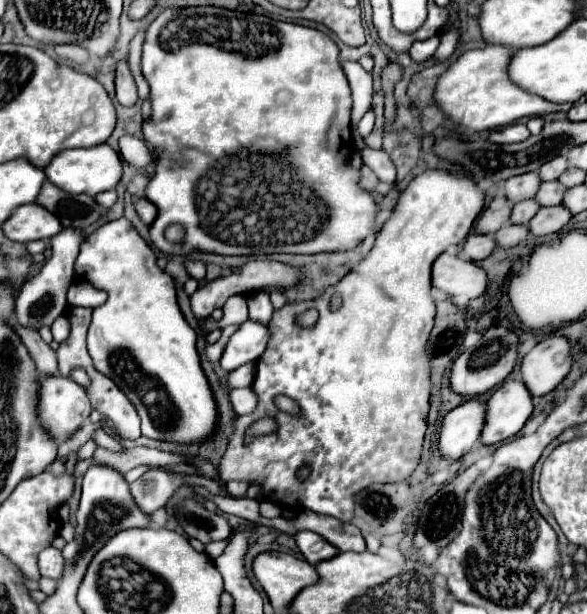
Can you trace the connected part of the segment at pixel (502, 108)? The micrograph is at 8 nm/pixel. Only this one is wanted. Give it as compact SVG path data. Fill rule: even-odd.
M497 45L465 51L455 63L451 63L445 75L439 77L437 91L435 91L435 99L439 107L455 123L473 131L497 129L497 127L515 123L523 117L543 117L555 111L569 111L571 103L555 105L555 103L549 103L547 99L541 99L539 95L533 95L517 87L507 75L511 55L513 55L513 49L497 47Z

